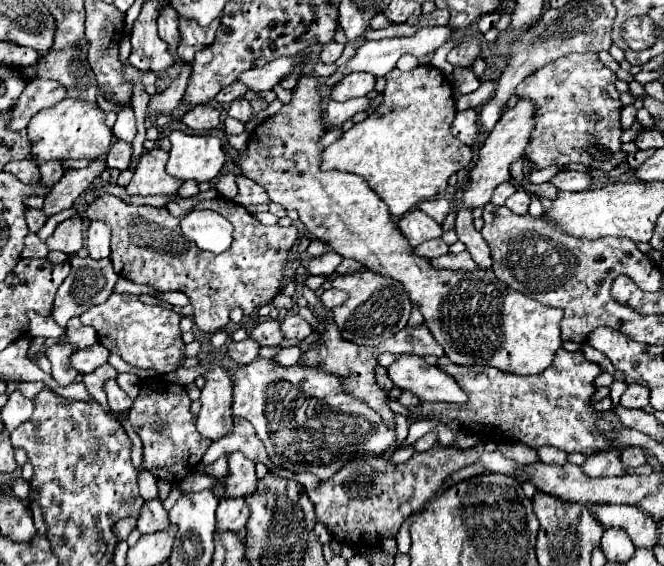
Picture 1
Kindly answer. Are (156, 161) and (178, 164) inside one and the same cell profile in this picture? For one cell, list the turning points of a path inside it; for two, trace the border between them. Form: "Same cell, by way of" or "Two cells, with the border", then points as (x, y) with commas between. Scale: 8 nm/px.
Two cells, with the border (169, 152), (169, 157), (167, 159), (166, 164), (166, 172), (170, 176), (173, 176), (174, 178), (179, 178), (181, 181), (183, 181)

